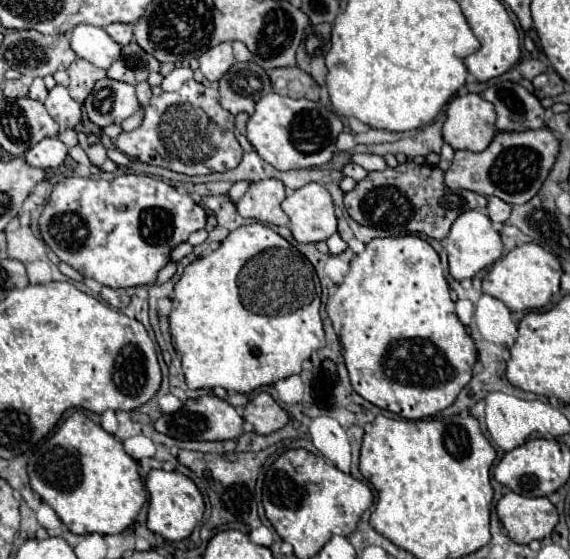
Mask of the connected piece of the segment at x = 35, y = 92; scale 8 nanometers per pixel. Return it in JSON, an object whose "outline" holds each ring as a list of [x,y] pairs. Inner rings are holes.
{"outline":[[[36,77],[34,81],[32,81],[32,85],[30,85],[30,93],[28,93],[28,97],[30,99],[36,99],[36,101],[44,101],[46,99],[46,87],[44,87],[44,79],[42,77]]]}

